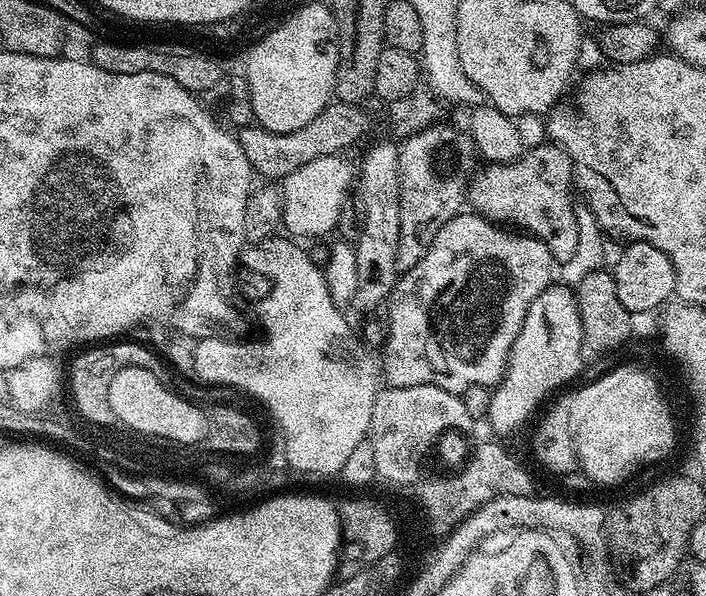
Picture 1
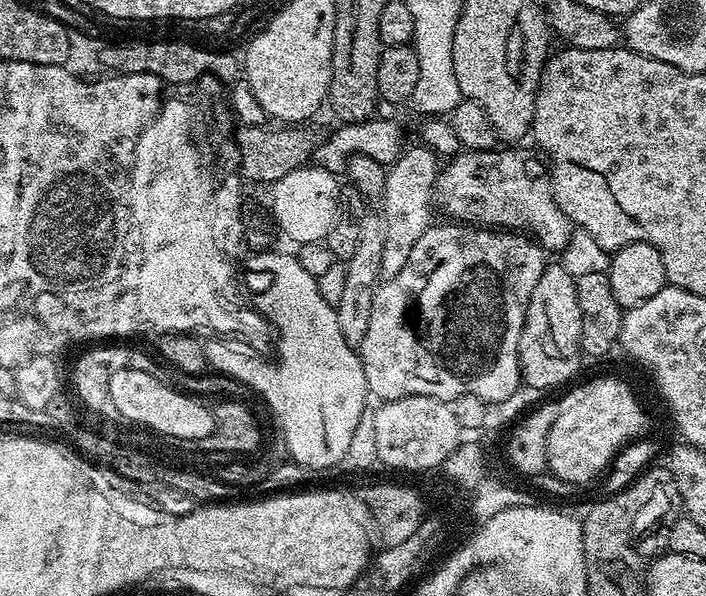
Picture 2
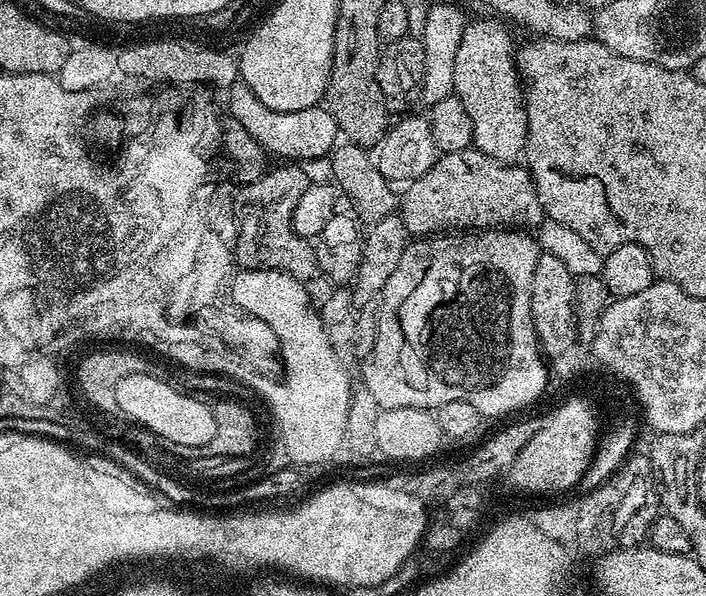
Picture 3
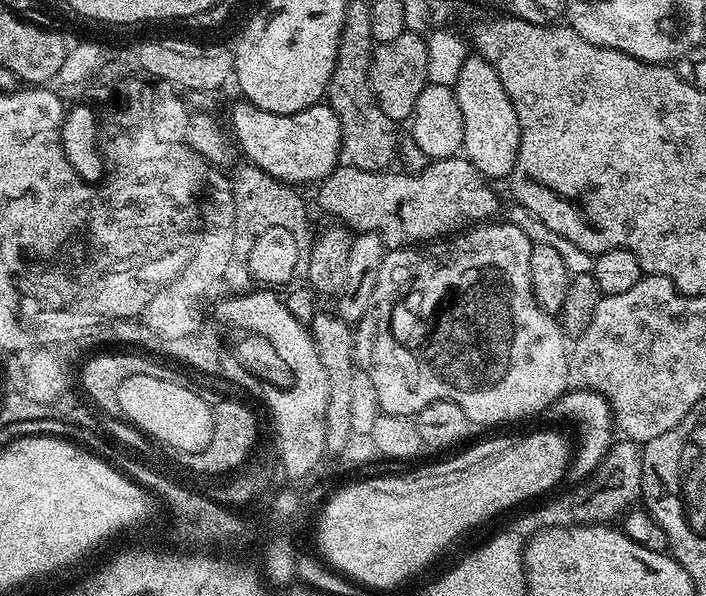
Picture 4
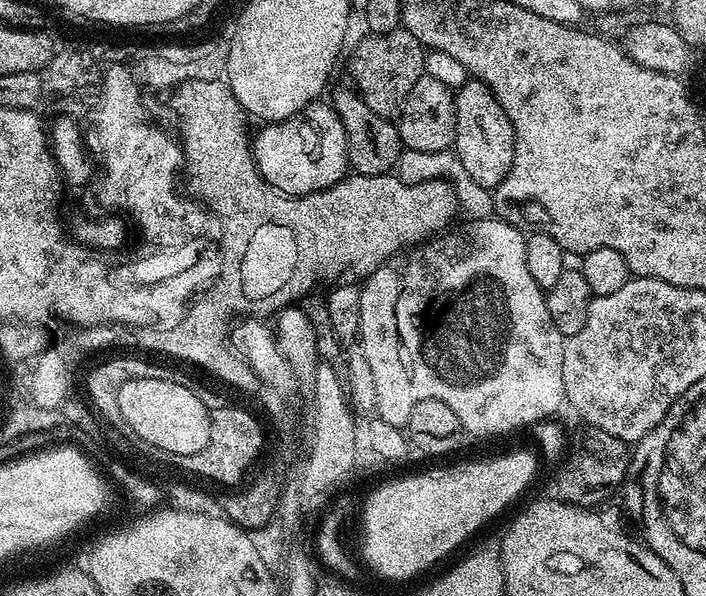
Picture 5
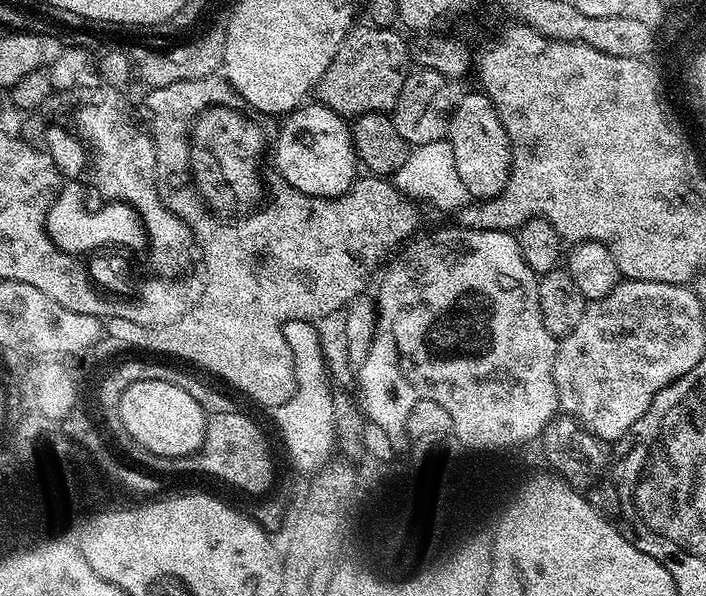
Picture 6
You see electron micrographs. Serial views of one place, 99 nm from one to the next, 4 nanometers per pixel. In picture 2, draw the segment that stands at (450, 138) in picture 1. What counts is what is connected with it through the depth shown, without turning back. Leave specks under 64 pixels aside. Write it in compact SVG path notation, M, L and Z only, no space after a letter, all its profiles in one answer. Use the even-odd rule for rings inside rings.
M427 146L419 147L405 147L400 155L391 162L384 178L382 193L382 201L384 200L384 212L382 211L384 249L382 250L382 270L380 271L381 281L394 278L394 274L398 274L398 270L402 270L402 266L406 266L406 258L410 258L410 250L414 250L414 242L418 242L418 238L422 238L422 234L426 234L426 230L432 227L434 223L434 217L432 217L432 208L434 212L434 189L442 164L437 153L431 148Z

